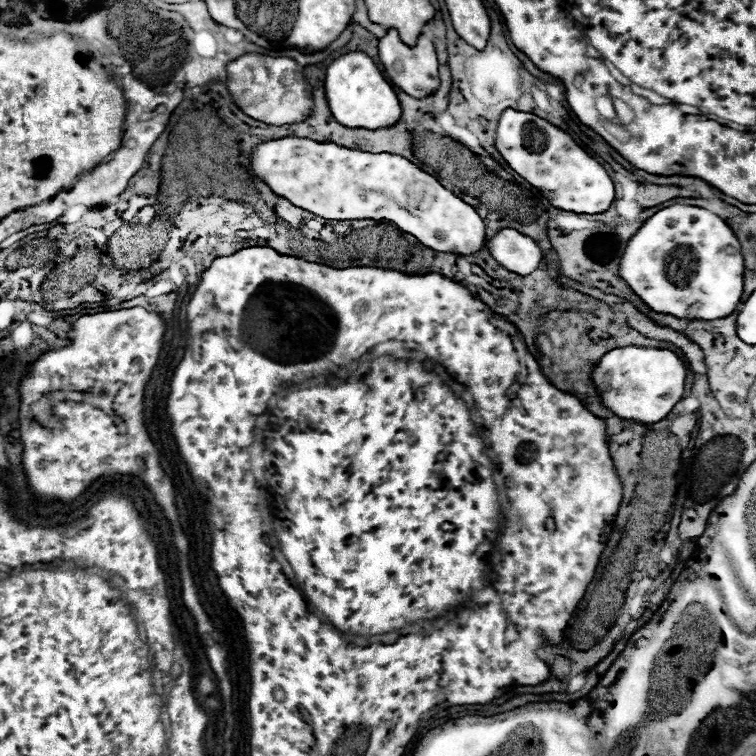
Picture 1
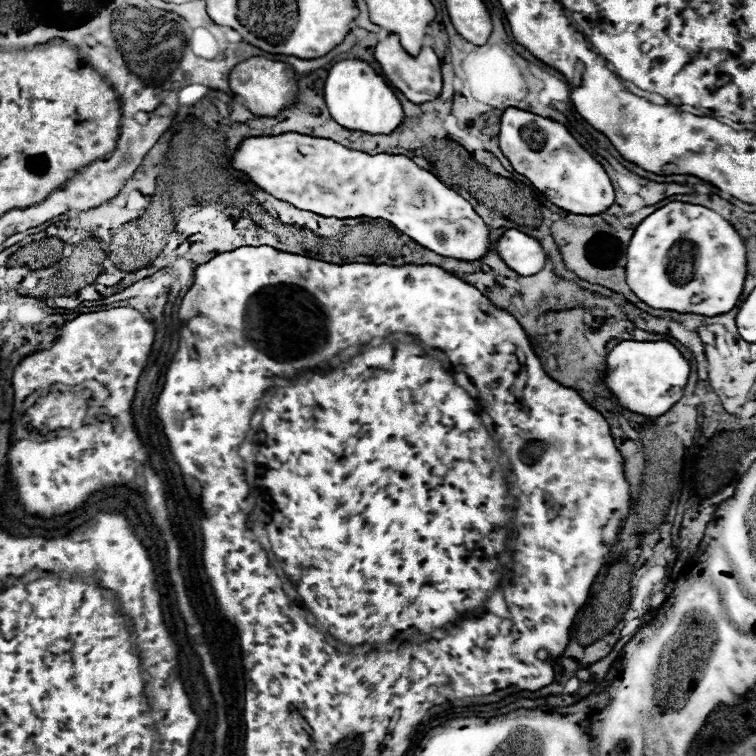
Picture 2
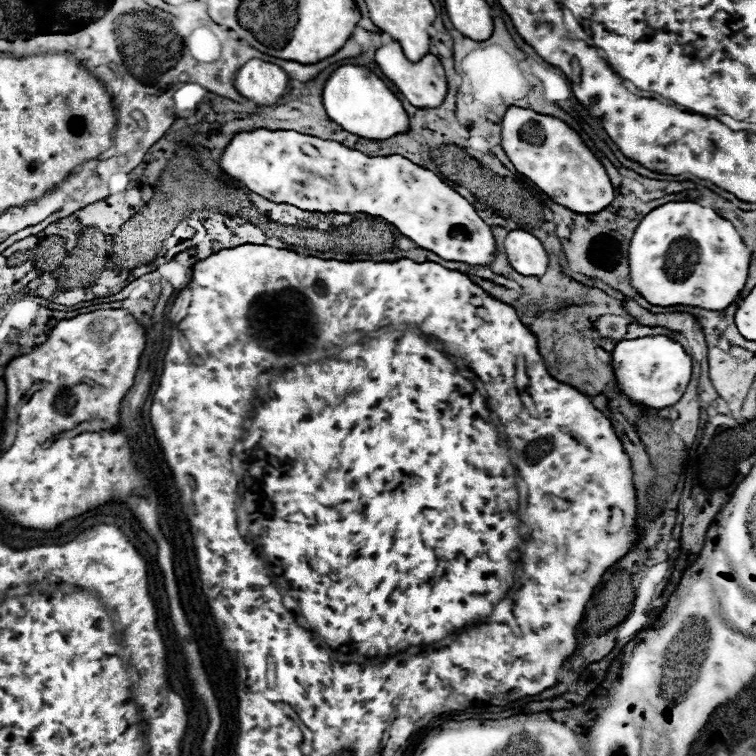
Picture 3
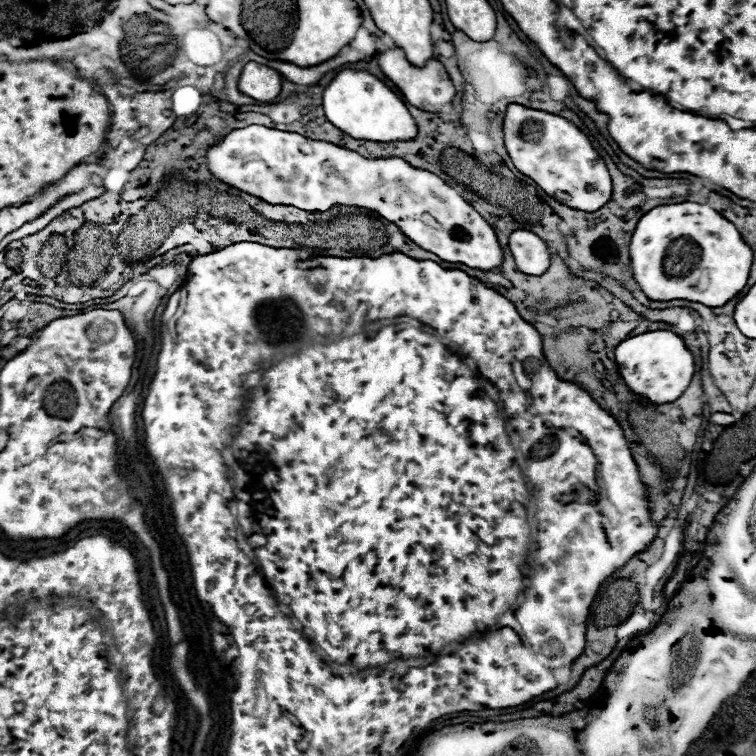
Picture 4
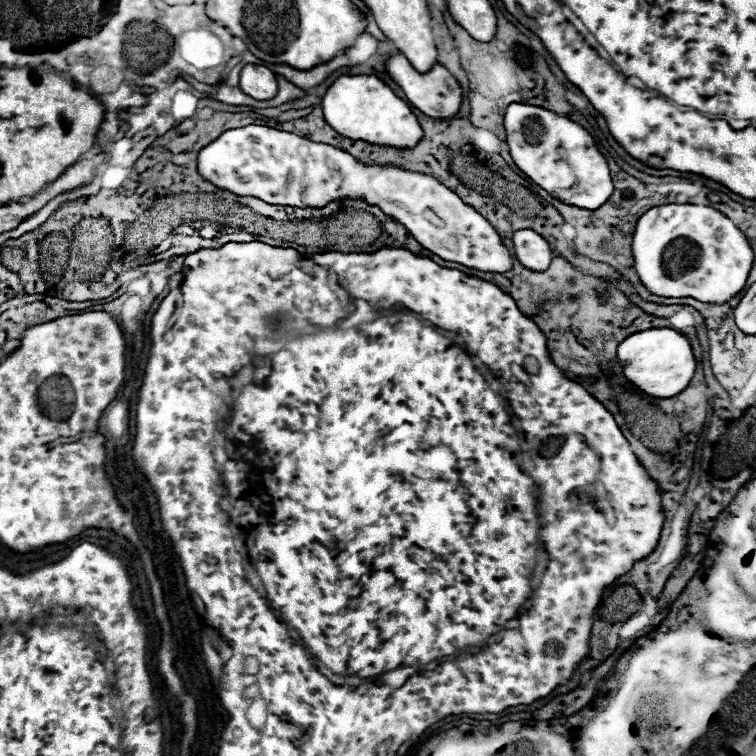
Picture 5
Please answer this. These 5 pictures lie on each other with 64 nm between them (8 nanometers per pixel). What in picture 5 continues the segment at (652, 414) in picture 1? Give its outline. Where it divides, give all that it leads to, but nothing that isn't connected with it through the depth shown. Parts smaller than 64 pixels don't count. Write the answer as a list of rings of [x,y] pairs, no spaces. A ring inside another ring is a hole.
[[[648,328],[630,334],[618,346],[618,360],[624,364],[624,376],[654,398],[672,398],[680,394],[692,380],[696,358],[686,334],[672,328]]]

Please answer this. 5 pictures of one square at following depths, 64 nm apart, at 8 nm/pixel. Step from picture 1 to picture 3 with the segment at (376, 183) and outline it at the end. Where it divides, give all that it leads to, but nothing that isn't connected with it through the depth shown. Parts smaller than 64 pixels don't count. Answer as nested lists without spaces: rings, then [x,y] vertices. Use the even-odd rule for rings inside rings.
[[[256,128],[234,134],[220,154],[218,166],[226,176],[270,202],[292,204],[306,212],[366,212],[382,216],[420,248],[450,262],[488,266],[496,258],[494,234],[474,206],[434,172],[398,154],[372,158],[338,142],[294,130]]]

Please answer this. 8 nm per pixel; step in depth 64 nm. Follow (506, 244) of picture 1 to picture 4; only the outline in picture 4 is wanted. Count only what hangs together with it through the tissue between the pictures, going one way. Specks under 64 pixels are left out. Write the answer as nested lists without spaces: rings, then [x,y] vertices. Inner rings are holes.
[[[514,230],[508,238],[508,248],[520,272],[540,276],[550,266],[550,250],[546,242],[530,230]]]

